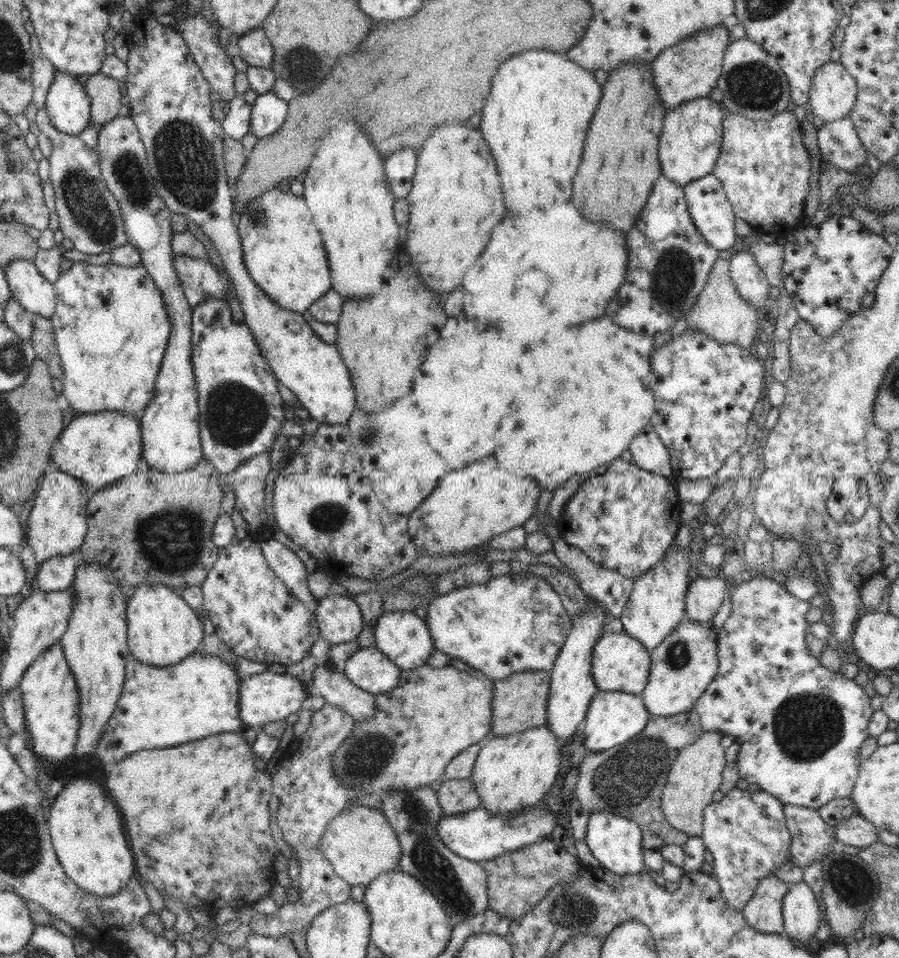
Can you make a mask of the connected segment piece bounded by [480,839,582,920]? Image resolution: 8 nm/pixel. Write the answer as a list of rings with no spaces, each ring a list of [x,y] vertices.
[[[551,839],[505,852],[492,860],[480,863],[487,874],[489,909],[512,920],[528,914],[538,902],[544,900],[544,896],[554,885],[578,880],[582,866],[580,859],[570,855],[564,848],[556,846]]]

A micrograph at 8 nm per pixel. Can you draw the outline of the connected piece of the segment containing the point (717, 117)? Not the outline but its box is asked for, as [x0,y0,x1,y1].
[658,96,726,186]

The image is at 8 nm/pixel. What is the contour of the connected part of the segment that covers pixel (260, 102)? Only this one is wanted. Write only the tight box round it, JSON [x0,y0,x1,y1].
[251,92,288,139]

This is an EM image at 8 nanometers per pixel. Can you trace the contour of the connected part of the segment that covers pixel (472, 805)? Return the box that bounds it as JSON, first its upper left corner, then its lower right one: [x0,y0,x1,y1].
[437,779,481,815]

